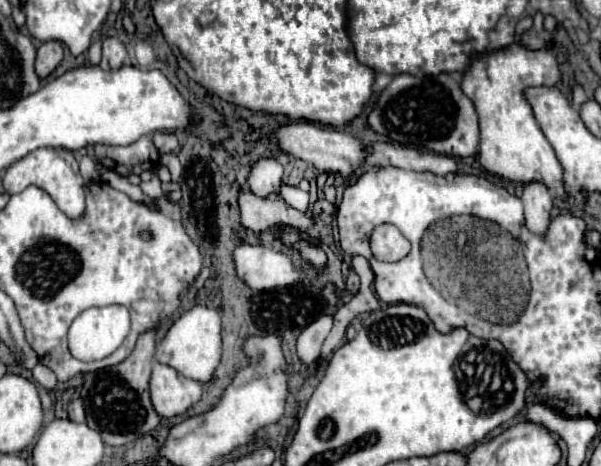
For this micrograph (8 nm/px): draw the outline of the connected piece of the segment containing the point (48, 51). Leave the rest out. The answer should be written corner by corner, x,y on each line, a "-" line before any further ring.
43,42
37,50
37,62
35,62
35,70
39,78
47,78
63,60
63,44
61,42

